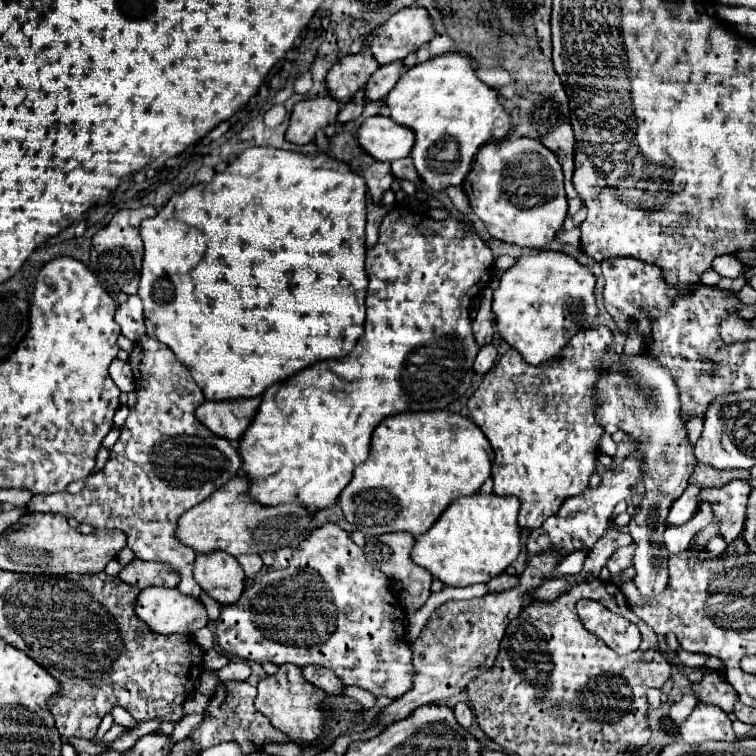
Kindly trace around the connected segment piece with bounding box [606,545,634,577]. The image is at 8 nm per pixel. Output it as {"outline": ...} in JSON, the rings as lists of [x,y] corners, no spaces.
{"outline":[[[628,545],[628,547],[622,547],[618,549],[610,559],[608,559],[608,569],[610,569],[610,575],[618,575],[622,569],[626,569],[632,561],[632,555],[634,555],[634,545]]]}

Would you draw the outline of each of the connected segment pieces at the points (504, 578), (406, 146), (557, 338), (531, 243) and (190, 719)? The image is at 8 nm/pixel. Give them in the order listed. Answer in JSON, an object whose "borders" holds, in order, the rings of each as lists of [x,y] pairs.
{"borders":[[[[502,573],[502,575],[494,577],[494,579],[490,579],[490,583],[486,587],[488,587],[490,593],[500,593],[500,591],[506,591],[506,589],[516,587],[516,585],[518,585],[518,577],[508,575],[508,573]]],[[[384,115],[366,119],[356,135],[360,147],[378,161],[404,159],[414,147],[414,133]]],[[[544,249],[534,255],[522,255],[516,259],[516,263],[510,269],[506,269],[500,275],[500,287],[494,291],[492,311],[496,319],[496,329],[504,341],[508,341],[514,349],[522,353],[526,363],[540,365],[556,357],[570,337],[592,325],[592,321],[598,315],[594,287],[596,287],[594,273],[568,253]]],[[[518,137],[486,143],[478,151],[470,179],[466,175],[462,189],[470,199],[472,211],[492,237],[520,247],[542,249],[556,237],[568,215],[568,199],[562,183],[564,171],[558,157],[536,139]]],[[[192,713],[184,716],[184,719],[176,725],[174,729],[174,739],[182,741],[186,737],[190,737],[190,733],[196,729],[196,725],[200,725],[203,721],[203,715]]]]}

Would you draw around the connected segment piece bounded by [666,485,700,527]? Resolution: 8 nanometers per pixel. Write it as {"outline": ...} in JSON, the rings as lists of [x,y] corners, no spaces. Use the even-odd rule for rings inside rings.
{"outline":[[[690,485],[690,487],[682,493],[682,497],[674,501],[674,505],[670,507],[668,517],[666,517],[666,525],[668,525],[668,527],[670,527],[670,525],[684,525],[684,523],[688,523],[688,521],[694,517],[694,511],[696,511],[696,507],[698,507],[698,503],[696,503],[698,491],[700,491],[698,487],[692,487],[692,485]]]}

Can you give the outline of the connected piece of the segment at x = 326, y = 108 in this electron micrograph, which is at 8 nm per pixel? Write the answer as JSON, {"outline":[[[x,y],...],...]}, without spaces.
{"outline":[[[332,95],[304,99],[294,105],[286,139],[296,145],[310,143],[316,137],[316,131],[322,129],[326,135],[334,135],[336,117],[340,103]]]}

